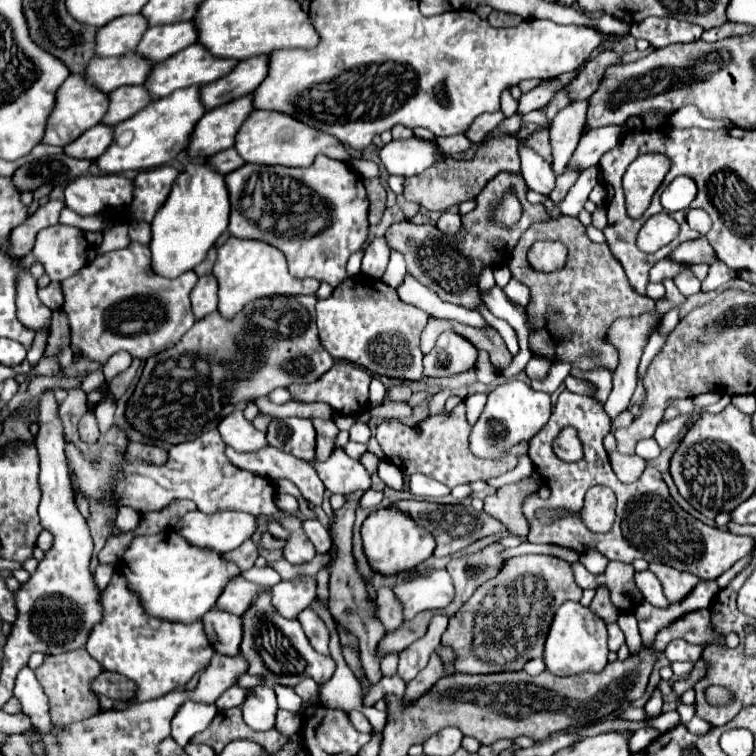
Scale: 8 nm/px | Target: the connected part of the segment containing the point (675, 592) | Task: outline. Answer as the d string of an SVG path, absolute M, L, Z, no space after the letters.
M650 562L648 568L660 580L668 602L678 602L682 596L686 596L686 592L690 592L690 588L694 588L694 584L698 584L698 578L694 574L678 572L676 568L670 568L658 562Z

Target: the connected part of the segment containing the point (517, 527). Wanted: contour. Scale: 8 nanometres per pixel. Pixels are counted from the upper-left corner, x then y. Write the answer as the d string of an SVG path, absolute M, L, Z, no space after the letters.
M520 480L516 484L506 484L498 488L496 494L484 500L484 510L492 518L506 524L508 532L524 538L528 534L528 522L520 510L520 504L528 494L538 492L538 488L540 488L538 482L526 482L526 480Z

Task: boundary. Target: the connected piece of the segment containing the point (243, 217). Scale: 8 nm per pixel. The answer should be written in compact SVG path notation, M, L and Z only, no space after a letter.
M316 156L316 160L306 168L286 168L286 166L262 166L244 164L242 168L224 176L230 194L230 224L228 232L236 238L262 240L278 248L286 260L288 270L296 278L316 278L326 280L332 286L342 284L348 278L346 262L350 254L358 252L366 242L368 234L368 198L364 184L354 170L340 160L328 156Z

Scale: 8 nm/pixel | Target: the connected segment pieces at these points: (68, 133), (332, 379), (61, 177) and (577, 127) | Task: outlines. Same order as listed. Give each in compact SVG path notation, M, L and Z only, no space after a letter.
M72 74L66 78L66 82L56 92L56 104L54 112L48 116L46 132L42 138L42 144L54 144L54 146L66 146L72 140L76 140L82 132L96 126L108 108L108 94L96 90L88 82L84 82L82 74Z
M336 362L334 368L330 368L322 378L318 378L316 382L310 384L290 384L288 392L292 394L294 400L300 402L326 402L330 404L338 414L350 416L350 414L360 414L368 408L370 400L368 400L368 386L370 386L370 372L360 368L358 364L352 362Z
M64 154L56 156L44 156L40 160L34 160L28 164L22 164L14 174L12 174L12 184L18 192L34 192L44 184L54 184L54 186L66 186L78 176L82 176L90 168L90 160L74 160Z
M572 102L564 110L560 110L548 126L550 146L552 146L552 170L560 176L578 146L582 136L582 124L586 118L586 102Z

